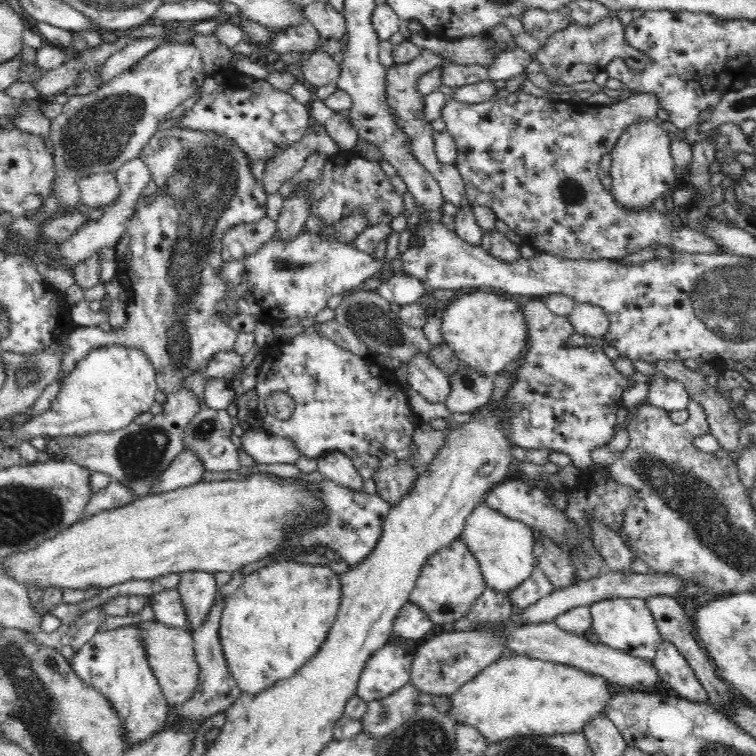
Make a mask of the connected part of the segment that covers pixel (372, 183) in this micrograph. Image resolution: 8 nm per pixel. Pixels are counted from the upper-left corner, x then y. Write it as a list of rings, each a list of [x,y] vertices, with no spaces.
[[[355,149],[339,150],[329,157],[319,179],[320,181],[303,181],[297,188],[306,195],[309,214],[318,216],[327,225],[340,222],[354,212],[361,212],[367,220],[367,226],[371,227],[382,222],[392,222],[405,210],[401,194],[392,186],[390,177],[380,167],[380,161],[363,158]]]

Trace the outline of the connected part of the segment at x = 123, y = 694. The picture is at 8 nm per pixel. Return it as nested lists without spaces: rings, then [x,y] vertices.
[[[138,624],[96,633],[72,656],[73,671],[86,684],[93,686],[112,705],[123,722],[123,738],[127,746],[135,747],[156,735],[166,724],[171,705],[164,698],[158,679],[148,665]]]

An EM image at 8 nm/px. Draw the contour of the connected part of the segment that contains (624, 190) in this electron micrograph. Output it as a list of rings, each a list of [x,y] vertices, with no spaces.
[[[652,118],[631,124],[622,132],[611,152],[610,192],[614,200],[628,210],[652,206],[656,198],[676,190],[675,162],[670,152],[672,139],[668,137],[668,131],[662,129],[657,122],[658,118]]]

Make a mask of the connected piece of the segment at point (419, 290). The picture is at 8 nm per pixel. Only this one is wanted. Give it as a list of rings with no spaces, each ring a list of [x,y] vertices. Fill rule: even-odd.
[[[402,272],[394,273],[386,282],[382,282],[375,290],[388,302],[399,305],[416,303],[426,293],[424,283],[415,276],[408,276]]]

